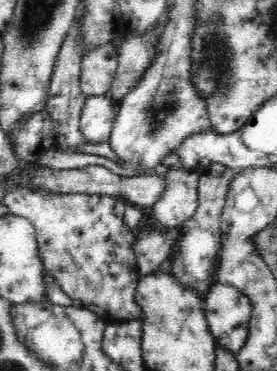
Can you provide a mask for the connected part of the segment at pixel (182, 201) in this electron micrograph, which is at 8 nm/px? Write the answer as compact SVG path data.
M176 166L165 175L167 188L153 207L153 215L166 228L179 228L197 214L199 176L197 170Z

